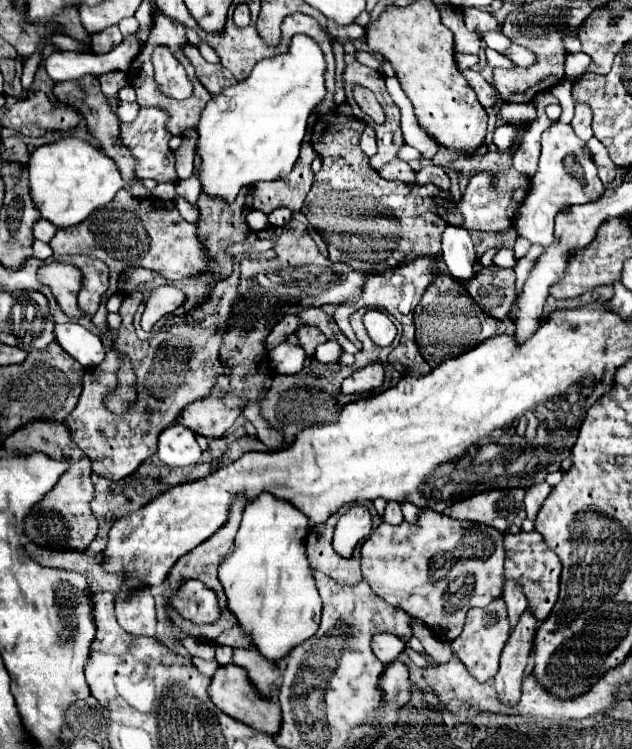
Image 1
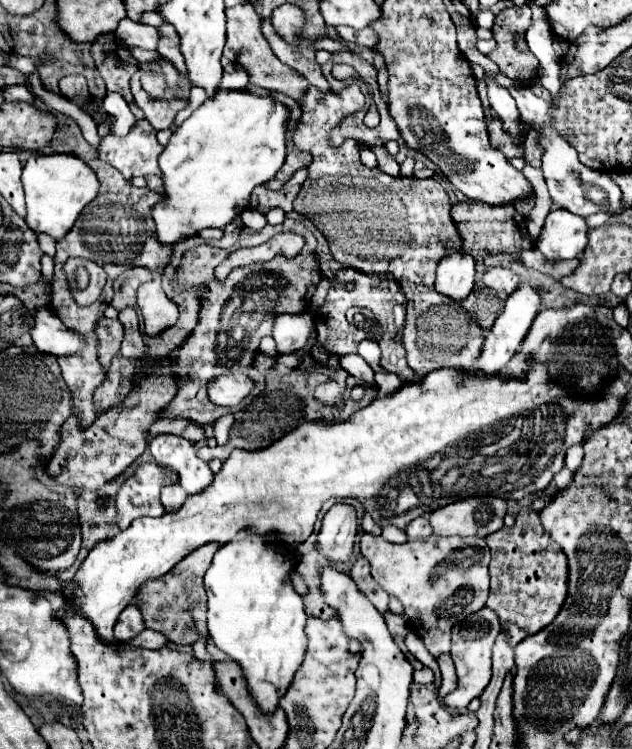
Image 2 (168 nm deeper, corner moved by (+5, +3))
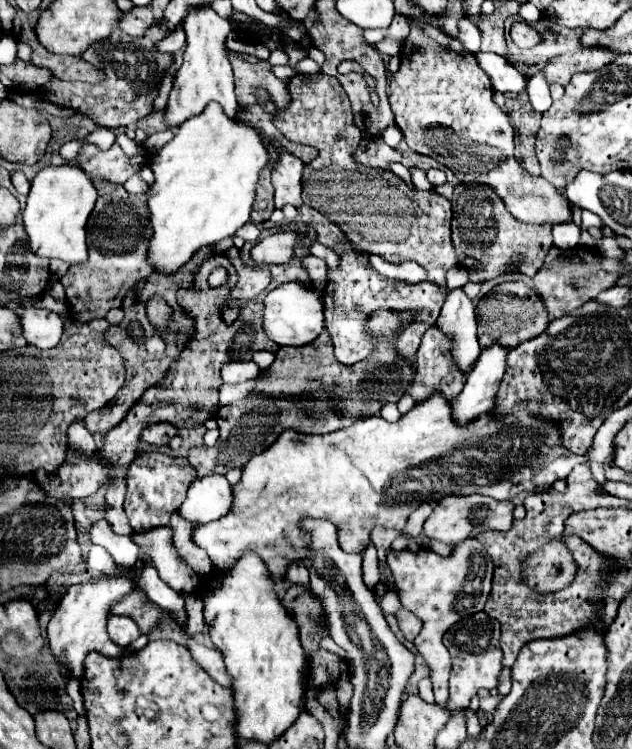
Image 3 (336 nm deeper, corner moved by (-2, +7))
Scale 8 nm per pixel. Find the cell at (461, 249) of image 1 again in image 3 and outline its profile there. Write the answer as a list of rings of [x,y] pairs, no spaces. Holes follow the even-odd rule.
[[[454,289],[448,293],[436,325],[452,341],[450,353],[454,365],[462,373],[468,373],[472,365],[476,365],[482,347],[478,345],[476,337],[474,303],[462,289]]]

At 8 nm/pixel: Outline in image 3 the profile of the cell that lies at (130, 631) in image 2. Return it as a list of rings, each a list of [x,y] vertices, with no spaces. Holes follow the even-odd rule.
[[[114,615],[112,621],[108,621],[108,635],[112,637],[112,641],[116,641],[116,645],[128,647],[130,643],[134,643],[140,637],[140,629],[136,627],[136,623],[130,617]]]

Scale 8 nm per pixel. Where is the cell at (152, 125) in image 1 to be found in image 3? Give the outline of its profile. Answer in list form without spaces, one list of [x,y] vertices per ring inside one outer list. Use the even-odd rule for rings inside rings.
[[[118,143],[110,151],[100,151],[94,145],[84,145],[76,157],[76,165],[90,179],[104,179],[110,183],[124,183],[128,177],[136,175],[146,163],[146,153],[138,157],[126,157]]]

